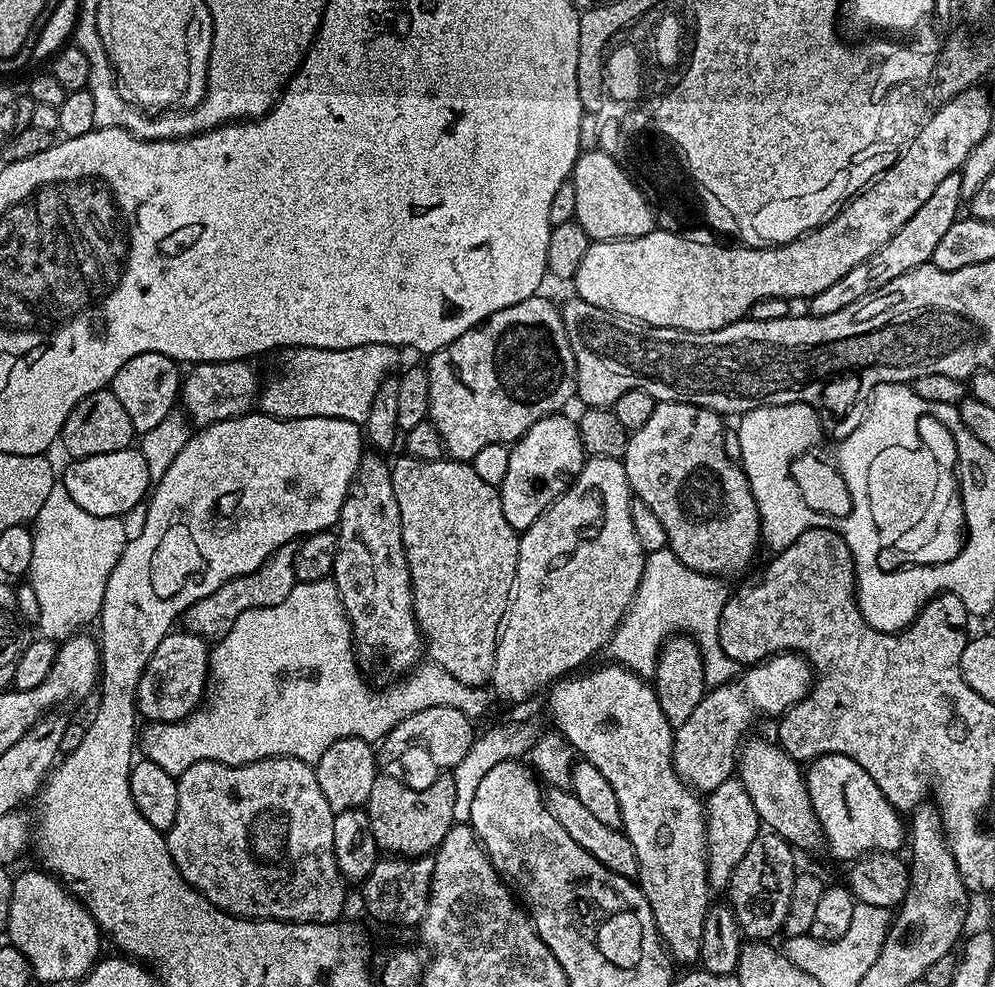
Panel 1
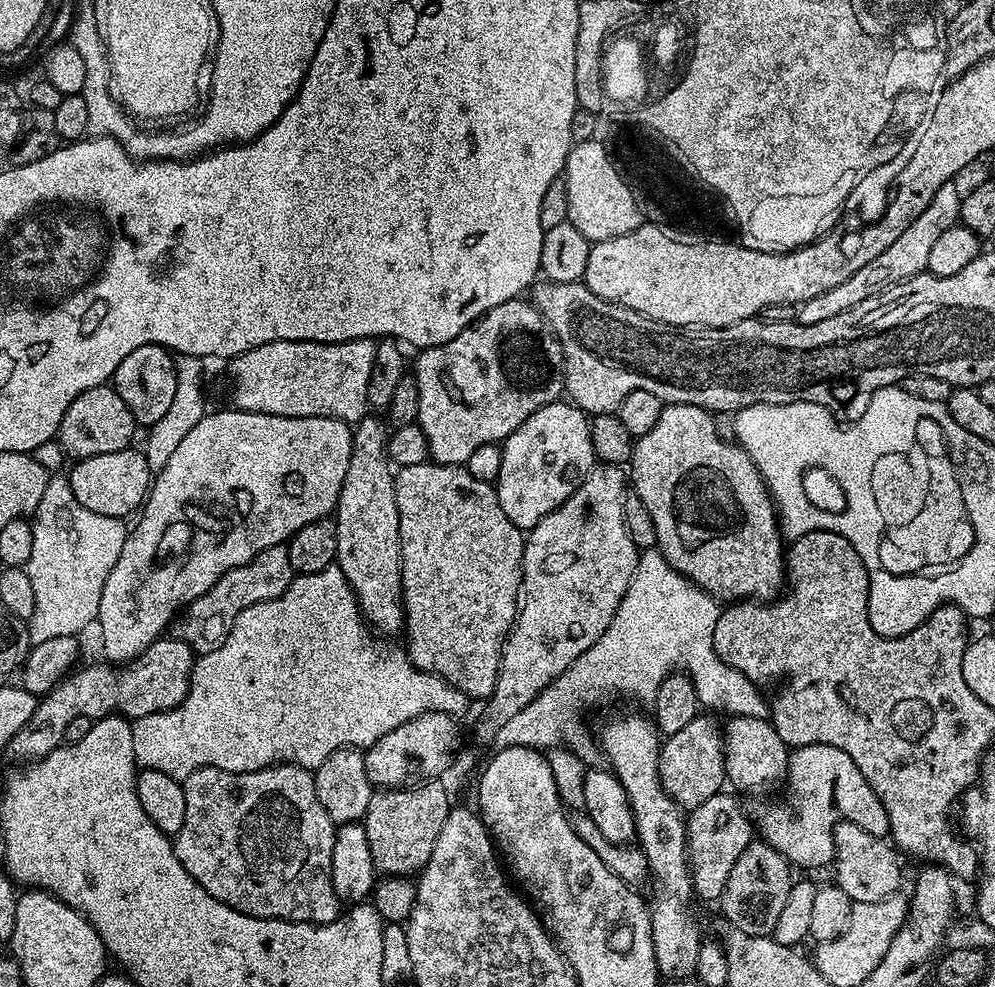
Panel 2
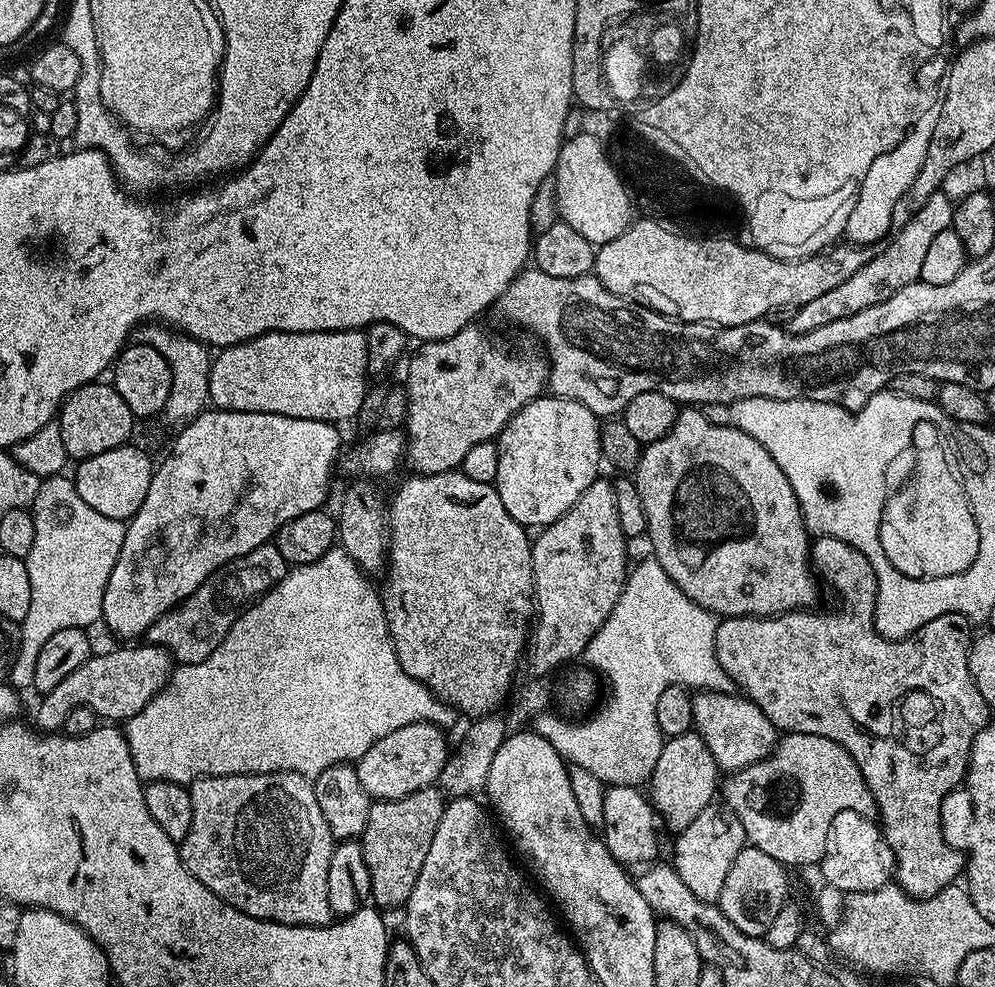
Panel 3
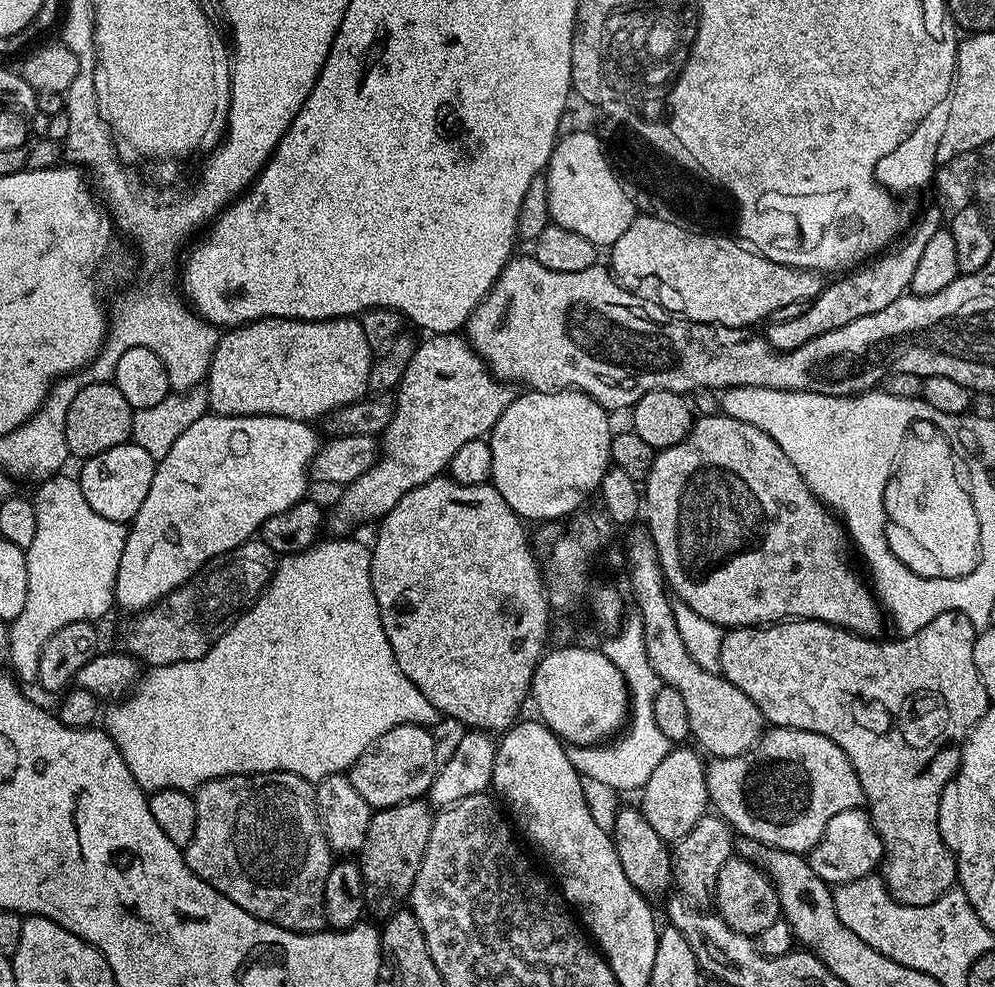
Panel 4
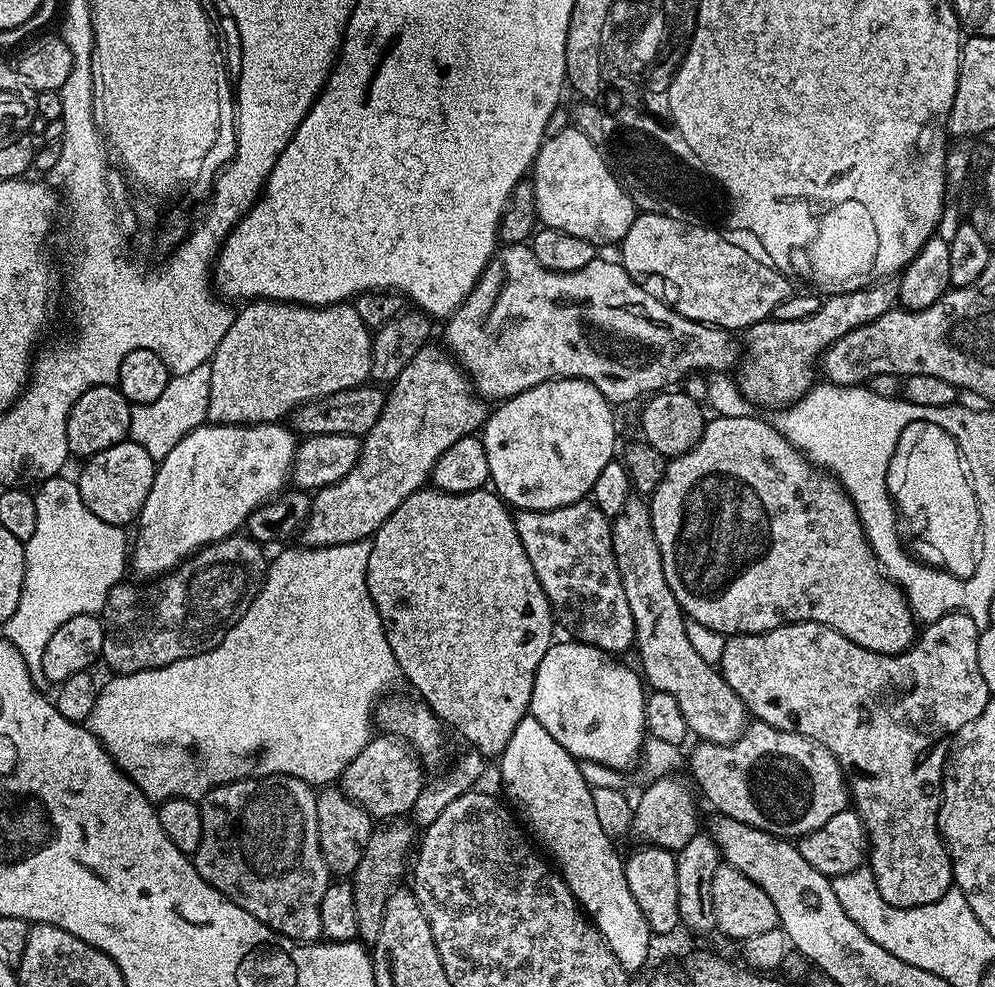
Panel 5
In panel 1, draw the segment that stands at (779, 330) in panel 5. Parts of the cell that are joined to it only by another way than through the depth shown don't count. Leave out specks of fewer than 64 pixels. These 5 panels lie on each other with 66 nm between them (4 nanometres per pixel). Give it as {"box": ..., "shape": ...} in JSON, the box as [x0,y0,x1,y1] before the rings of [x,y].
{"box":[806,172,964,316],"shape":[[[959,172],[950,174],[950,178],[945,178],[934,189],[934,194],[930,194],[930,199],[910,217],[910,222],[906,222],[906,226],[902,226],[902,230],[898,230],[898,234],[894,234],[894,238],[890,238],[890,242],[886,242],[882,250],[878,250],[878,254],[870,254],[870,258],[866,258],[862,266],[854,266],[854,270],[850,270],[846,278],[838,278],[834,286],[826,286],[822,294],[810,297],[806,304],[807,311],[813,316],[834,314],[850,306],[850,302],[858,302],[858,298],[886,286],[886,282],[894,282],[894,278],[902,278],[902,274],[929,263],[934,254],[934,246],[938,246],[938,238],[942,238],[942,234],[946,234],[946,230],[950,230],[950,226],[954,226],[961,215],[964,199]]]}

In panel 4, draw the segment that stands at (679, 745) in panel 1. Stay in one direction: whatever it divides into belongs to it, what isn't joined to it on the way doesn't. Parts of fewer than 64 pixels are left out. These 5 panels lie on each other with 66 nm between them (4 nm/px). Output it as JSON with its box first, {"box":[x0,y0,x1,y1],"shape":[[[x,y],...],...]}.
{"box":[639,746,710,842],"shape":[[[676,746],[668,751],[654,774],[650,774],[650,782],[646,782],[646,786],[639,793],[640,813],[646,818],[646,822],[650,822],[650,826],[654,826],[658,838],[665,842],[686,838],[686,834],[690,834],[690,830],[698,826],[698,822],[710,808],[708,787],[704,781],[705,761],[700,761],[701,753],[695,747],[684,747],[688,746]]]}

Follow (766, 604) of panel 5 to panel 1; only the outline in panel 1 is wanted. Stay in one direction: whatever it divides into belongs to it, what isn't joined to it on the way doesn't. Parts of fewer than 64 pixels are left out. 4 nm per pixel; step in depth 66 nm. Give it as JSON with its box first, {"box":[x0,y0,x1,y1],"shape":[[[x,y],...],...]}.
{"box":[623,400,762,578],"shape":[[[669,400],[657,403],[654,414],[650,414],[649,420],[637,432],[629,435],[623,461],[628,486],[632,490],[633,497],[646,502],[646,506],[650,506],[650,510],[654,510],[654,514],[662,522],[663,529],[666,530],[668,549],[676,555],[678,562],[690,566],[690,570],[700,572],[704,576],[729,578],[728,576],[734,575],[735,572],[744,572],[751,566],[752,559],[756,556],[756,547],[761,547],[762,537],[760,535],[760,511],[754,502],[754,494],[750,490],[750,482],[746,478],[743,467],[733,457],[732,461],[728,457],[727,450],[724,449],[724,424],[720,420],[723,420],[721,413],[712,412],[708,408],[699,408],[693,404],[679,404]]]}

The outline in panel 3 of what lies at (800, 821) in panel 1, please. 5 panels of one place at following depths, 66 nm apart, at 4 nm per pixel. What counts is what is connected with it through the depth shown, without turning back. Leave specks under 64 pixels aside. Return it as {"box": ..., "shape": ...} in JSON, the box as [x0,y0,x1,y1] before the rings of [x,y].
{"box":[692,690,778,774],"shape":[[[711,690],[712,692],[696,692],[692,697],[692,722],[696,735],[701,736],[714,754],[717,769],[731,774],[750,766],[759,760],[765,760],[776,747],[778,729],[772,725],[770,718],[743,694],[735,694],[728,690]]]}

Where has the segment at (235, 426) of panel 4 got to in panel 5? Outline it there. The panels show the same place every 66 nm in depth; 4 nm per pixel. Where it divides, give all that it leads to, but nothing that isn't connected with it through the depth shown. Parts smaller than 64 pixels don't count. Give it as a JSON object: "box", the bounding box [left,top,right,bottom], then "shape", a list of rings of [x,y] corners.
{"box":[130,422,298,578],"shape":[[[205,422],[200,425],[199,428],[196,428],[190,434],[186,434],[186,438],[182,438],[182,442],[178,442],[178,446],[174,446],[174,450],[170,450],[170,454],[166,454],[166,458],[164,460],[159,461],[156,466],[156,477],[154,478],[154,482],[150,486],[150,494],[146,494],[146,502],[142,506],[142,510],[140,511],[140,515],[138,517],[138,525],[140,524],[140,529],[136,532],[136,540],[134,536],[134,543],[130,548],[130,568],[137,572],[140,576],[152,576],[148,578],[159,578],[169,572],[172,569],[176,568],[178,565],[184,563],[185,560],[188,559],[189,556],[192,556],[194,553],[200,551],[200,549],[205,548],[208,544],[213,544],[214,542],[218,542],[219,540],[225,540],[228,536],[235,536],[237,533],[241,531],[247,525],[248,519],[250,518],[250,514],[254,514],[254,510],[258,506],[262,506],[263,504],[267,504],[269,500],[280,495],[281,492],[285,491],[286,485],[289,483],[290,477],[292,475],[292,465],[296,462],[296,446],[298,443],[298,436],[295,431],[291,427],[285,426],[280,422],[273,422],[271,424],[214,424],[211,422]]]}

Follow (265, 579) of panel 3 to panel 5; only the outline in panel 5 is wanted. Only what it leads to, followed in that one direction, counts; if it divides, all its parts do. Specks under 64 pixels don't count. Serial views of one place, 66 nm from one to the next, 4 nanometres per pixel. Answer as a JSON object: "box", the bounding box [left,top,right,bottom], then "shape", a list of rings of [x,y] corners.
{"box":[102,534,270,674],"shape":[[[237,534],[228,536],[225,540],[219,540],[213,544],[208,544],[205,548],[189,556],[184,563],[172,569],[171,572],[159,577],[149,588],[135,588],[129,582],[121,582],[115,584],[108,595],[108,602],[104,605],[102,613],[103,619],[106,621],[106,631],[104,634],[104,654],[103,663],[108,663],[113,673],[127,674],[130,672],[146,672],[154,668],[162,666],[170,666],[170,662],[178,662],[182,658],[194,658],[198,654],[202,654],[206,650],[210,650],[214,646],[218,646],[218,642],[222,642],[222,638],[231,630],[238,622],[238,618],[242,618],[242,614],[246,614],[246,610],[250,610],[250,602],[254,602],[256,595],[260,593],[260,586],[264,582],[264,576],[268,573],[270,563],[269,557],[264,557],[265,549],[257,544],[251,536],[247,534]]]}

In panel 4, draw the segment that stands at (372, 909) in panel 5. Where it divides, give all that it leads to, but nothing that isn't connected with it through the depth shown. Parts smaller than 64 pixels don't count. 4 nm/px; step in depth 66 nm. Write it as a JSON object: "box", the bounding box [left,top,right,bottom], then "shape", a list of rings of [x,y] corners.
{"box":[358,799,434,918],"shape":[[[423,799],[407,800],[398,806],[382,808],[372,813],[372,821],[366,830],[366,842],[359,850],[358,863],[362,870],[364,883],[364,902],[380,915],[380,918],[391,917],[397,907],[396,900],[405,899],[411,893],[418,870],[422,866],[422,858],[426,854],[426,846],[430,838],[434,812]]]}

